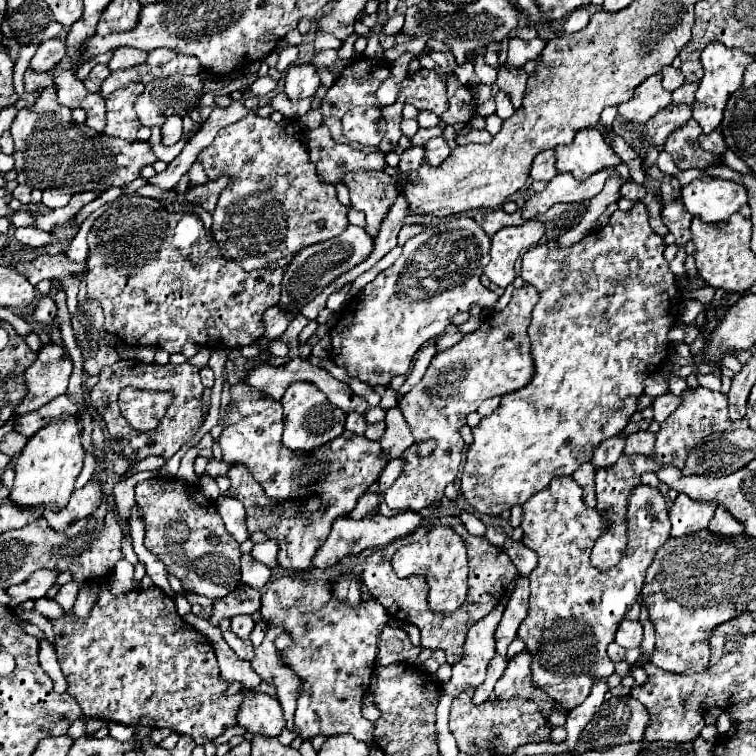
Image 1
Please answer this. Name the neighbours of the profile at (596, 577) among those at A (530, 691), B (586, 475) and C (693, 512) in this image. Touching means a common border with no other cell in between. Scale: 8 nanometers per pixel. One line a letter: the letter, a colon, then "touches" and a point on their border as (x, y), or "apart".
A: touches (533, 679)
B: touches (581, 493)
C: touches (670, 522)

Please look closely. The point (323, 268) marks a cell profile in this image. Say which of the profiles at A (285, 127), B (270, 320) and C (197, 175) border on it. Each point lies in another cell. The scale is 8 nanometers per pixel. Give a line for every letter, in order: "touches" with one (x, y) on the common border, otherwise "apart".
A: touches (315, 243)
B: touches (283, 310)
C: apart

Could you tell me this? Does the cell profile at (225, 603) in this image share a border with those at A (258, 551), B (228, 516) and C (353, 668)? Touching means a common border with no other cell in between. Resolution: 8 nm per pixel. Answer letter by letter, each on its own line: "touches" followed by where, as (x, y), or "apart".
A: apart
B: apart
C: touches (260, 600)

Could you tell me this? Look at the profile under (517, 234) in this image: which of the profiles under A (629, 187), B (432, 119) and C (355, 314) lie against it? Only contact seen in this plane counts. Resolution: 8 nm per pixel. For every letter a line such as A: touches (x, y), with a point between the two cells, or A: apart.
A: apart
B: apart
C: touches (488, 255)

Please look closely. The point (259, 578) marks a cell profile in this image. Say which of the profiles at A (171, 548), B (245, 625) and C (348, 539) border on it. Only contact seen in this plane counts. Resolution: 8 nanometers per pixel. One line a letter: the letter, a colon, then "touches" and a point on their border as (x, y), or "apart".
A: touches (239, 568)
B: apart
C: apart

